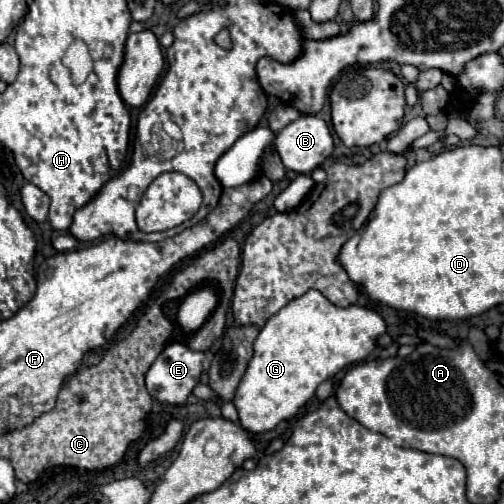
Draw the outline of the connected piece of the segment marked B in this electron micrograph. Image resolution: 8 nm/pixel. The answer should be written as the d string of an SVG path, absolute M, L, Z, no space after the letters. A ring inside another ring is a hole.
M303 114L275 136L275 150L279 152L287 170L309 174L331 156L333 138L325 120Z

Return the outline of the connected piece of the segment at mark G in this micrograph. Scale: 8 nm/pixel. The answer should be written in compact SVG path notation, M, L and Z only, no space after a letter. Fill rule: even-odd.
M309 290L301 298L291 300L283 306L275 316L267 320L267 324L259 330L259 336L253 344L253 358L249 360L247 372L239 382L233 404L239 412L239 422L247 432L261 434L277 428L279 422L285 422L297 414L297 410L315 396L315 390L321 382L333 378L339 370L349 364L355 364L367 358L377 348L377 338L387 330L385 320L365 308L365 306L333 306L319 290Z

